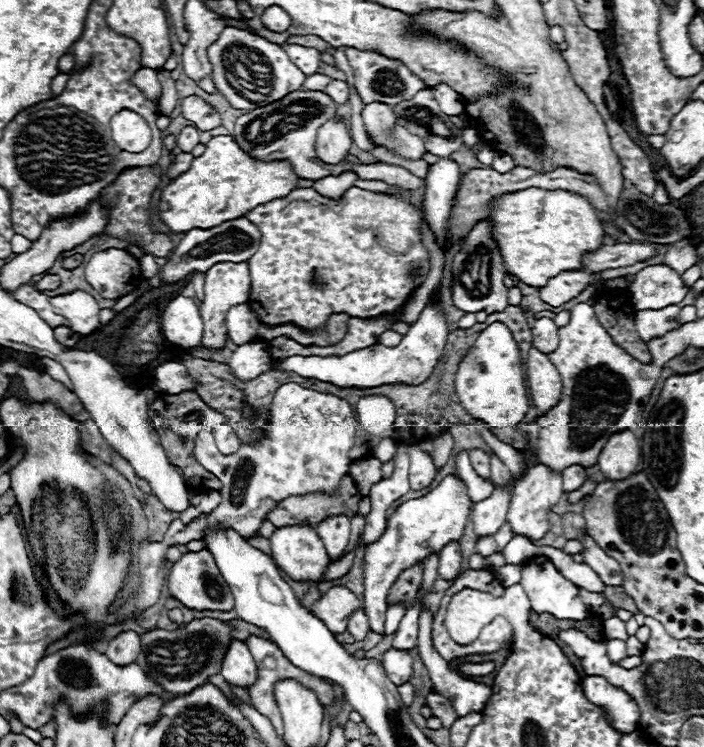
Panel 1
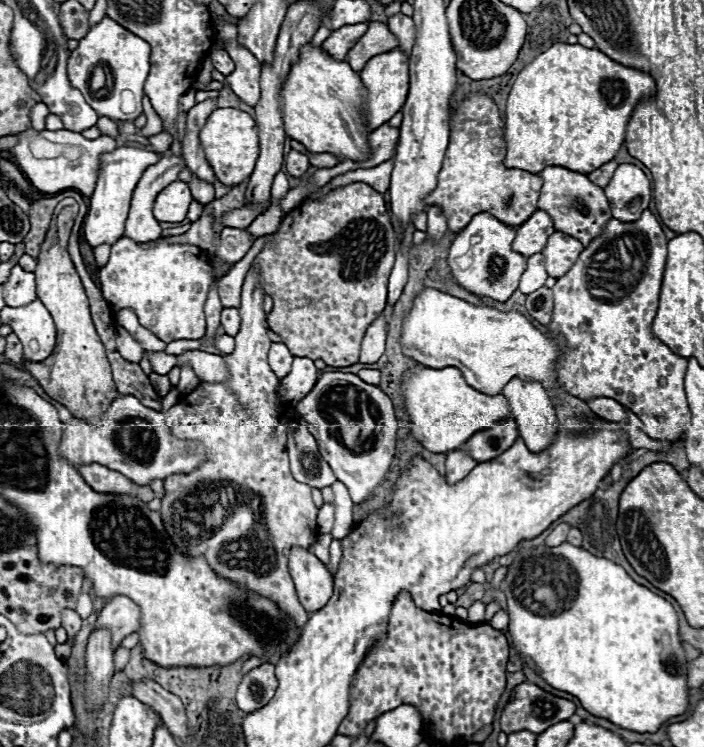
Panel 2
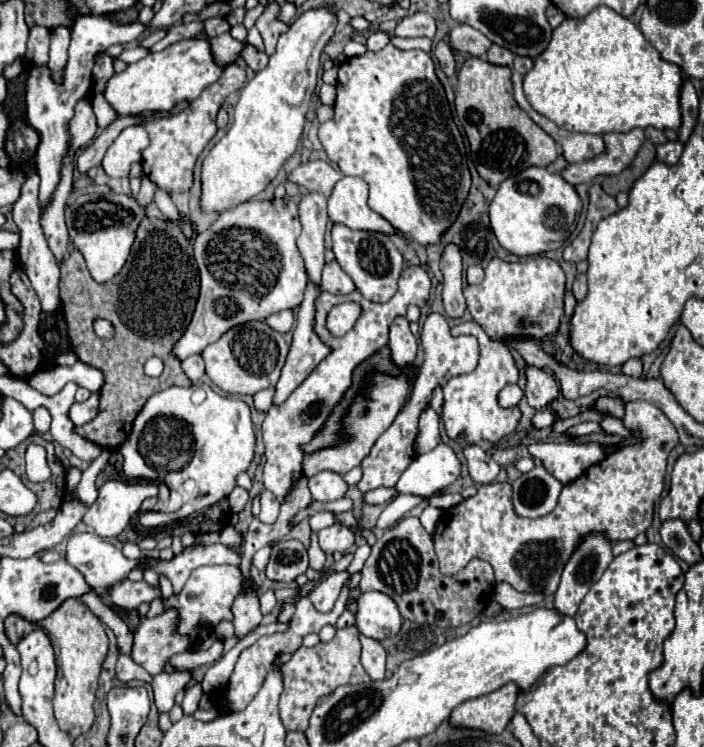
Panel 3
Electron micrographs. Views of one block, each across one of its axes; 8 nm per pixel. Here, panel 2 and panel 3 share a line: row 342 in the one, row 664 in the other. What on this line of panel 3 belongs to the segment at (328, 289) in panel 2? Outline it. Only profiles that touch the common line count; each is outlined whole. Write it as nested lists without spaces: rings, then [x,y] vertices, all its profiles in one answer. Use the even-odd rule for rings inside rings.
[[[340,628],[328,644],[314,648],[298,648],[284,664],[284,692],[280,696],[280,718],[286,730],[306,730],[310,714],[322,696],[328,696],[334,688],[344,684],[364,684],[370,676],[360,664],[360,640],[358,628]]]

